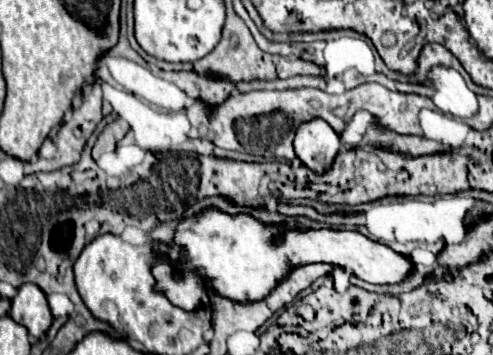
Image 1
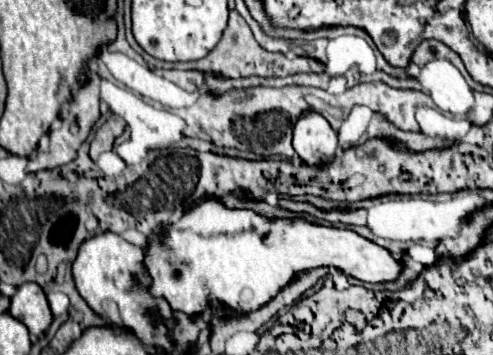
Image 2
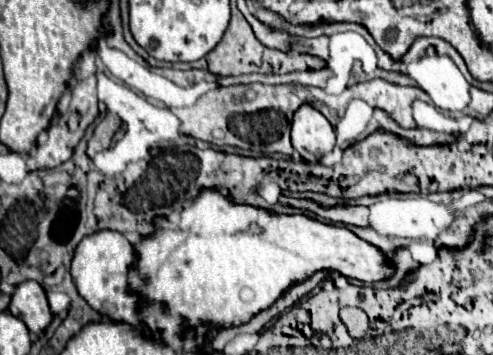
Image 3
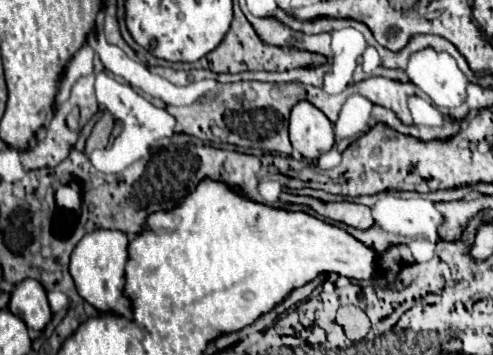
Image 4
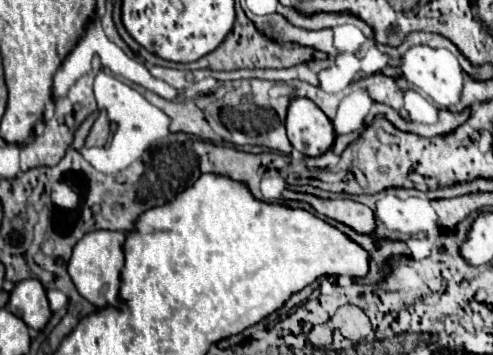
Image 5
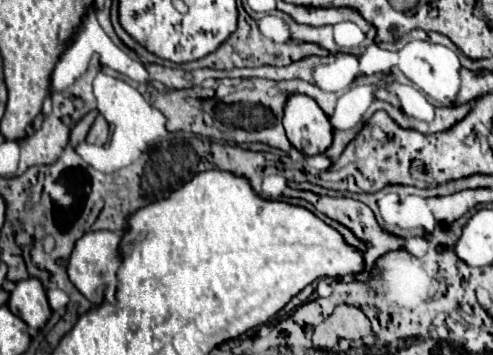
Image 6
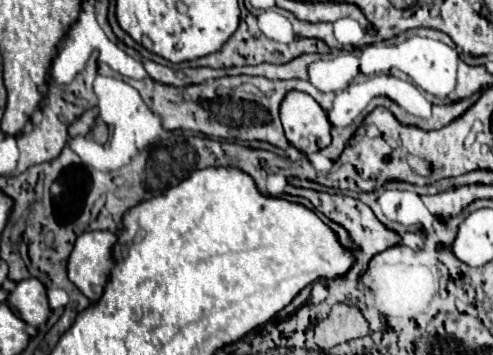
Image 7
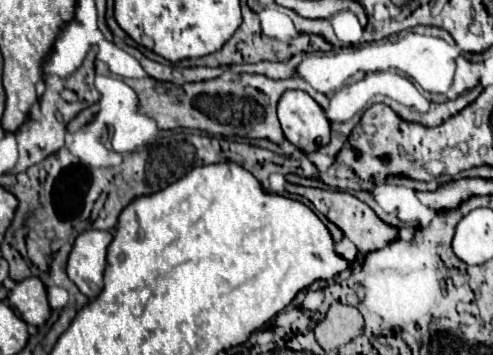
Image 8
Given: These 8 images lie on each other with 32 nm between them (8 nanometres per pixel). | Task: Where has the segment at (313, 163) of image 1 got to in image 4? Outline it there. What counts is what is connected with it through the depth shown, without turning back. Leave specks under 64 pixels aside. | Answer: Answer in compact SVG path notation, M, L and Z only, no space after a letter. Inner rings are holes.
M302 100L292 108L290 142L304 158L316 160L320 154L332 150L334 126L314 104Z

